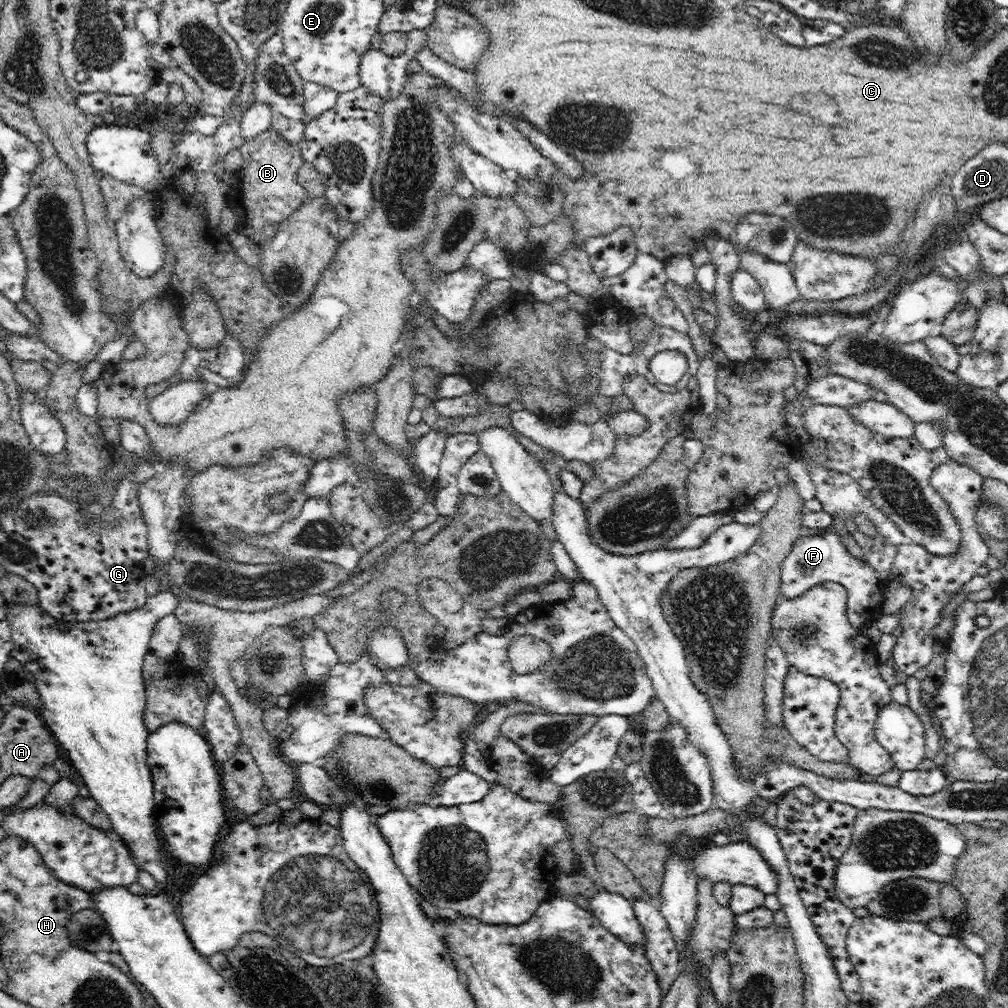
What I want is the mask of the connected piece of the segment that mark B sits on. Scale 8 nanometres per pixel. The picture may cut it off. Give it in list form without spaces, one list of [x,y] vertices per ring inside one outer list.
[[[275,128],[264,130],[256,138],[246,138],[239,149],[242,166],[230,178],[227,198],[239,217],[237,229],[261,245],[268,243],[279,224],[309,199],[297,178],[305,160],[298,145],[285,140]]]

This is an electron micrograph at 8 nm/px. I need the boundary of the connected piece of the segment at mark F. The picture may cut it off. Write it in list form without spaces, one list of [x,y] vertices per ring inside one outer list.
[[[837,532],[824,534],[803,534],[796,540],[792,550],[781,566],[780,597],[794,599],[802,596],[806,590],[821,583],[836,582],[847,590],[847,617],[854,628],[862,628],[878,621],[882,615],[881,601],[884,591],[883,583],[876,571],[867,565],[864,559],[850,556]]]

